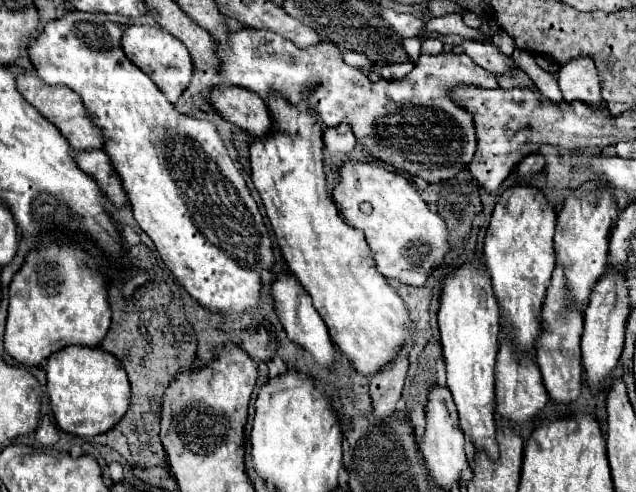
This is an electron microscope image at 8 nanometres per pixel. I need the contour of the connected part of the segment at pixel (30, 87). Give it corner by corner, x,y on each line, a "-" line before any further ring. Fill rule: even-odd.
18,75
16,77
16,87
20,91
20,95
30,103
34,105
50,123
54,123
60,133
70,141
72,149
74,151
88,151
88,149
102,149
104,147
104,137
100,133
100,129
92,123
92,119
88,117
84,105
82,105
82,99
78,93
74,93
72,89
68,87
52,87
52,85
46,85
42,79
38,79
36,75

